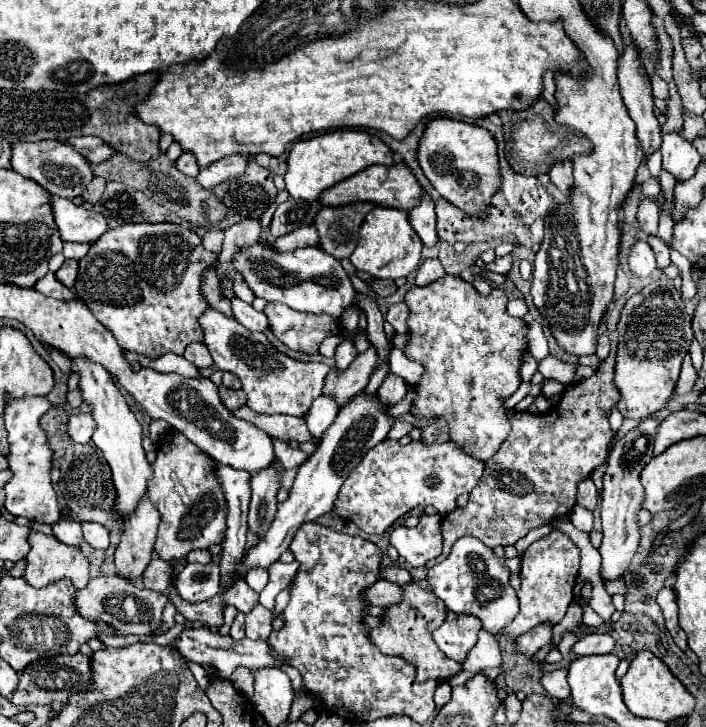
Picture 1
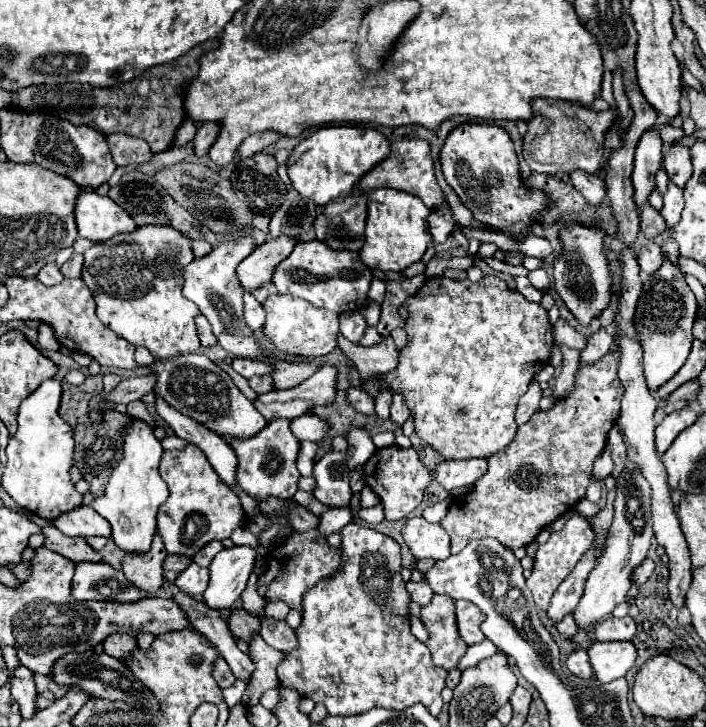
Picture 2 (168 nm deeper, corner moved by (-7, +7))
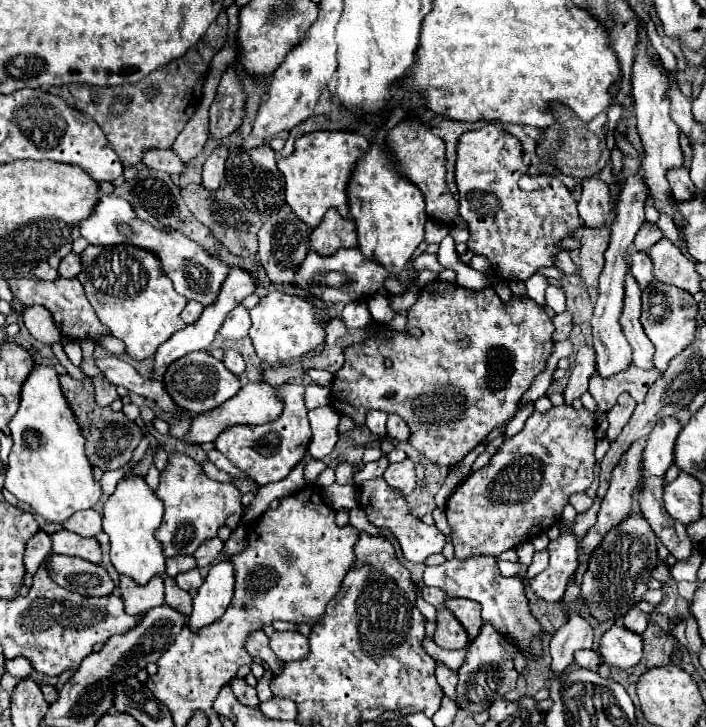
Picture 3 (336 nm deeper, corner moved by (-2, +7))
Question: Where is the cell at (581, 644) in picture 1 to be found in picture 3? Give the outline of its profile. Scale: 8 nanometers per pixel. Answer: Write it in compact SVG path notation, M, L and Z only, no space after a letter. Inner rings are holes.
M632 608L632 610L624 616L624 626L626 626L628 630L636 632L636 634L642 634L642 632L646 630L648 622L650 622L650 614L642 612L640 608Z

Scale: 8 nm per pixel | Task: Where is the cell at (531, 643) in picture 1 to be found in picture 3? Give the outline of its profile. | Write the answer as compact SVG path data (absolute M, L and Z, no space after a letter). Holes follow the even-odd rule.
M642 442L632 444L632 448L628 448L628 452L624 452L620 464L618 464L618 466L614 468L614 472L612 472L610 488L608 488L608 492L606 492L606 496L604 496L604 500L602 500L600 512L598 512L598 522L596 522L596 524L588 530L588 534L578 542L578 548L580 548L580 554L578 554L578 558L580 558L580 568L576 570L576 584L580 584L580 580L582 580L584 572L586 572L586 564L588 564L588 556L590 556L590 552L600 544L600 540L604 538L604 534L606 534L610 528L618 526L618 524L628 516L628 512L630 512L630 508L632 508L632 494L634 494L634 488L640 484L642 450L644 450Z

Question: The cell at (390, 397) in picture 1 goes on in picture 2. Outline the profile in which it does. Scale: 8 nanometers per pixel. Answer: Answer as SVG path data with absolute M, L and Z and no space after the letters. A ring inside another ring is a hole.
M401 392L393 394L393 404L391 404L391 420L397 424L403 424L409 416L409 408L405 404L405 396L401 396Z

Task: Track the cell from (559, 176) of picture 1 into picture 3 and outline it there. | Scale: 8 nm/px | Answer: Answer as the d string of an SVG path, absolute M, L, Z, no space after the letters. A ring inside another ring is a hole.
M598 178L582 180L582 196L578 202L578 214L588 228L602 228L606 216L612 212L612 198L606 182Z

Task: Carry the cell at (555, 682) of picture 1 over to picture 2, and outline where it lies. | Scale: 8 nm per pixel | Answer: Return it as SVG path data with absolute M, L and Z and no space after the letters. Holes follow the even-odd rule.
M573 650L571 656L567 658L567 668L573 676L577 678L583 678L583 680L589 680L593 676L593 670L589 666L589 656L585 650Z

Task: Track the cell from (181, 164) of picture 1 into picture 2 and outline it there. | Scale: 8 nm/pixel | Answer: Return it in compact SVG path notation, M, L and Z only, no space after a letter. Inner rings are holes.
M211 122L209 124L201 124L197 128L197 134L193 138L193 152L195 152L197 158L201 158L201 156L205 156L209 152L209 148L215 142L217 134L219 134L219 126L211 124Z

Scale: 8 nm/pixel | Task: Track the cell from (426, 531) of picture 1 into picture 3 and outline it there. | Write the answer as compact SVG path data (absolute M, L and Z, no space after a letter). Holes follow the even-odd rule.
M372 478L372 480L364 480L360 484L360 506L366 512L368 520L378 528L388 528L400 542L402 554L406 560L410 562L424 562L428 556L442 552L444 548L444 534L436 528L436 526L428 526L424 524L420 518L414 518L410 514L410 508L406 504L406 498L400 494L394 494L392 488L388 488L388 484L384 484L382 478Z

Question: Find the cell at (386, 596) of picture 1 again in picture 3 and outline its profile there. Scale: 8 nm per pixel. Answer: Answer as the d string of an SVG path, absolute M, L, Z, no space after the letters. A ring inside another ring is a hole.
M424 586L422 588L422 598L426 602L434 604L434 606L438 606L438 604L442 604L446 600L446 596L444 596L444 592L440 588L430 588L430 586Z

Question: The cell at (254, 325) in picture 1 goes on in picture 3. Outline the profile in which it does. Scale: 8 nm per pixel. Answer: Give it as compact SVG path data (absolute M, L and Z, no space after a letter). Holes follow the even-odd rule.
M238 304L224 320L222 328L220 328L220 336L228 338L228 340L240 340L244 336L248 336L248 330L250 330L250 314L248 310Z

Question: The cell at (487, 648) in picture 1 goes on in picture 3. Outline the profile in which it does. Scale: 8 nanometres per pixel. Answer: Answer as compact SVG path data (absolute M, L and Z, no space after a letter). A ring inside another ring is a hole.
M430 638L424 640L424 648L426 648L426 652L430 656L434 656L436 660L442 660L450 670L458 670L462 666L462 662L464 662L464 656L466 656L466 650L442 650Z

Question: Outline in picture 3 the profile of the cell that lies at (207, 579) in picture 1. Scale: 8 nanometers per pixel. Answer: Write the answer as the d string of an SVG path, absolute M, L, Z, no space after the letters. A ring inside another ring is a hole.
M194 568L194 570L188 570L188 572L182 572L180 576L176 576L176 582L182 590L198 590L200 584L202 584L202 576L200 572Z

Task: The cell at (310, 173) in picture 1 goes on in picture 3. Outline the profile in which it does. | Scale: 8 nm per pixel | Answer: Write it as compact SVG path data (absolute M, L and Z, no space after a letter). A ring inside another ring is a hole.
M316 130L296 138L292 156L278 160L278 170L286 180L286 202L292 212L304 224L308 224L308 228L316 228L330 208L336 208L338 214L348 218L346 184L352 174L352 166L366 148L368 140L360 134L342 130Z

